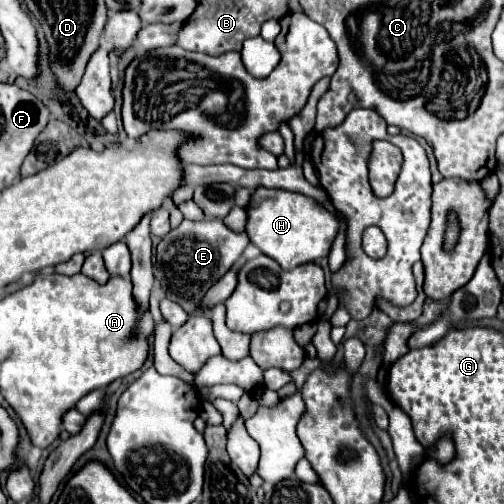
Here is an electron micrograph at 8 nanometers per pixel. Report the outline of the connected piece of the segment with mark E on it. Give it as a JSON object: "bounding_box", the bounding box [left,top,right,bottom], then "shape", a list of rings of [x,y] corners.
{"bounding_box":[156,219,250,315],"shape":[[[218,219],[206,221],[182,221],[172,229],[156,247],[156,279],[160,281],[168,299],[176,301],[188,315],[204,315],[202,299],[206,291],[238,261],[246,245],[250,243],[246,233],[230,231]]]}

